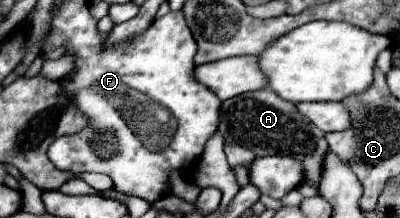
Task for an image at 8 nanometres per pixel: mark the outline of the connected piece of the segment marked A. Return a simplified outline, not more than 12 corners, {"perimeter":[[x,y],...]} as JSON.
{"perimeter":[[270,89],[226,99],[226,143],[300,159],[318,183],[324,133]]}

